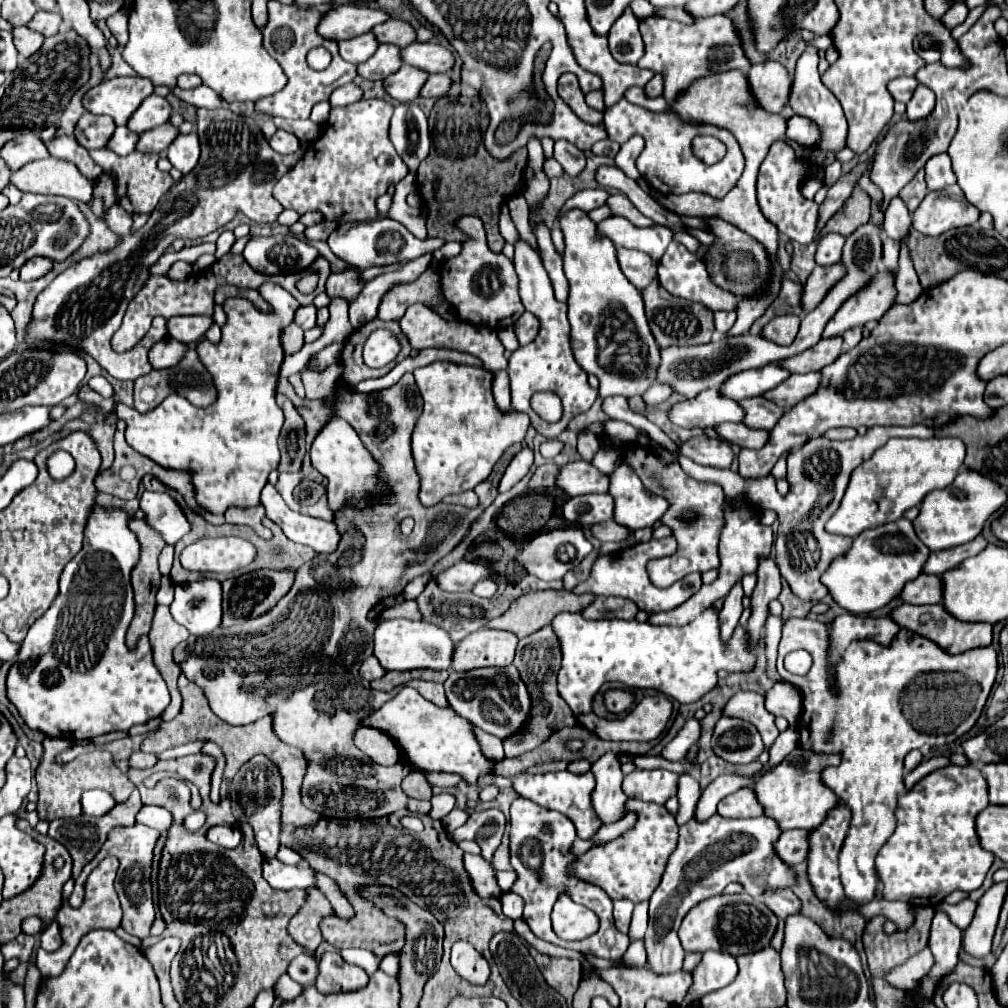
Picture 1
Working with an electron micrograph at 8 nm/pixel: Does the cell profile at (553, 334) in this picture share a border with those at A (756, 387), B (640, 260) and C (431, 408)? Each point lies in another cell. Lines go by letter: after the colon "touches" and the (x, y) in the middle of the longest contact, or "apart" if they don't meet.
A: apart
B: apart
C: touches (527, 415)

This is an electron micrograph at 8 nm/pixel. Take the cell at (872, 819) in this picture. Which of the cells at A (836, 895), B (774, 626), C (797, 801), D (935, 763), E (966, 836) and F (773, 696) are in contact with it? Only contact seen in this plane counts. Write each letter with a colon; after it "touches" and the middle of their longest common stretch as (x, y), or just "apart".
A: touches (841, 847)
B: touches (777, 653)
C: touches (826, 768)
D: touches (904, 782)
E: touches (889, 837)
F: touches (802, 696)

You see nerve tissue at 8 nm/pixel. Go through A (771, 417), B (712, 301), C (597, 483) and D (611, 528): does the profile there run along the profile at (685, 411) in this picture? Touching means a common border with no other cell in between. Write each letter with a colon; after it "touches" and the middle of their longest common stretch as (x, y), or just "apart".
A: touches (744, 410)
B: apart
C: apart
D: apart

